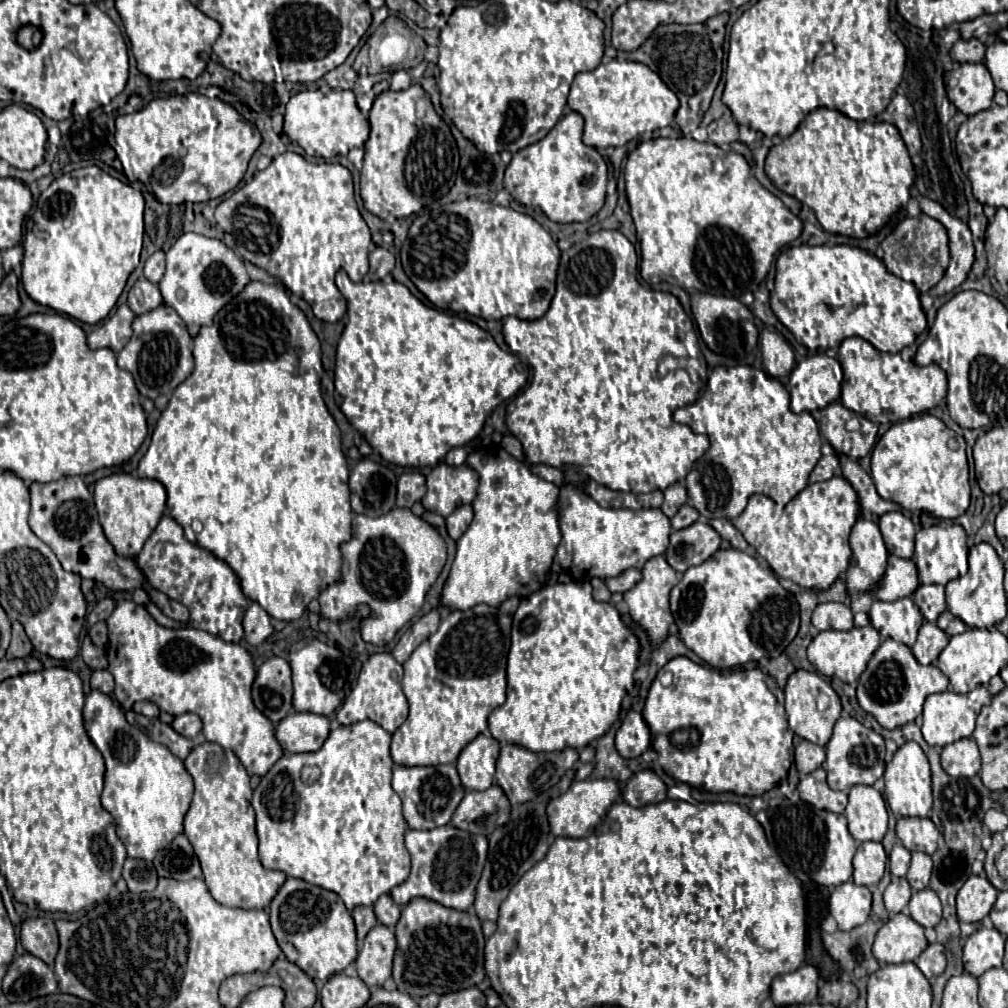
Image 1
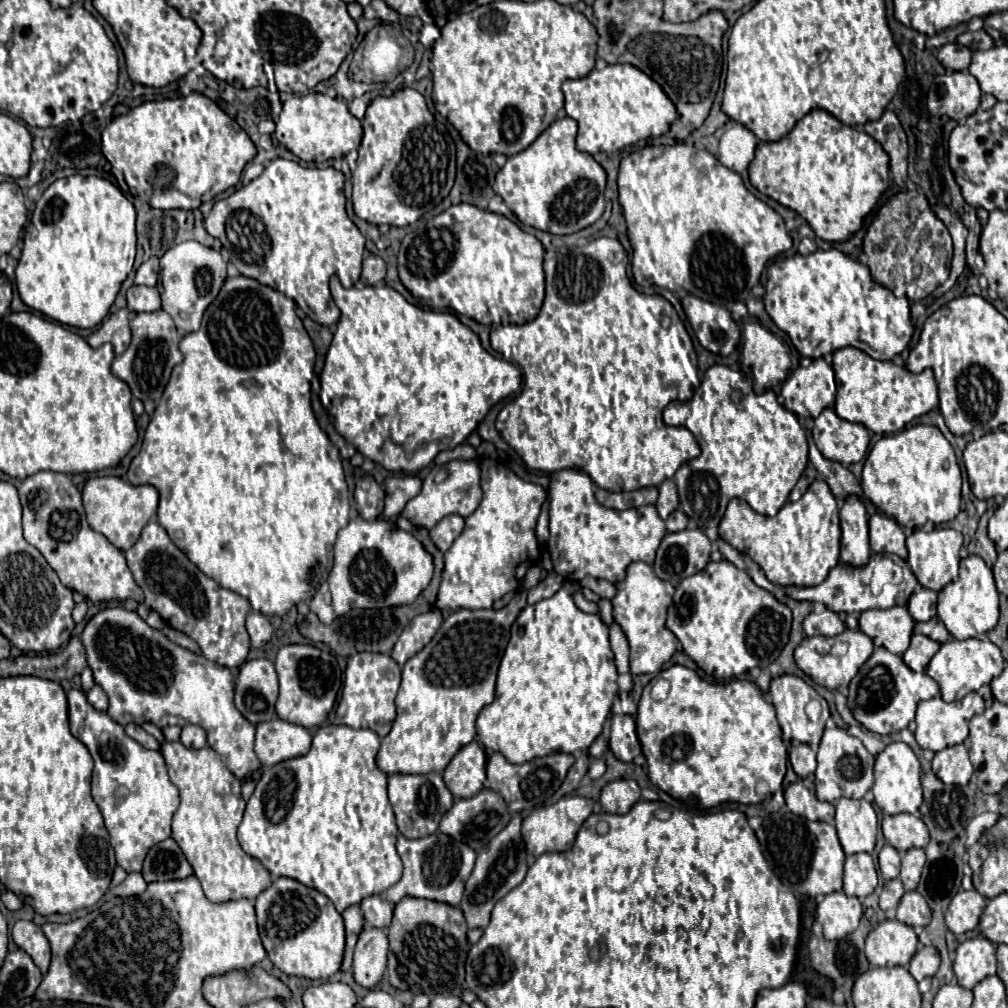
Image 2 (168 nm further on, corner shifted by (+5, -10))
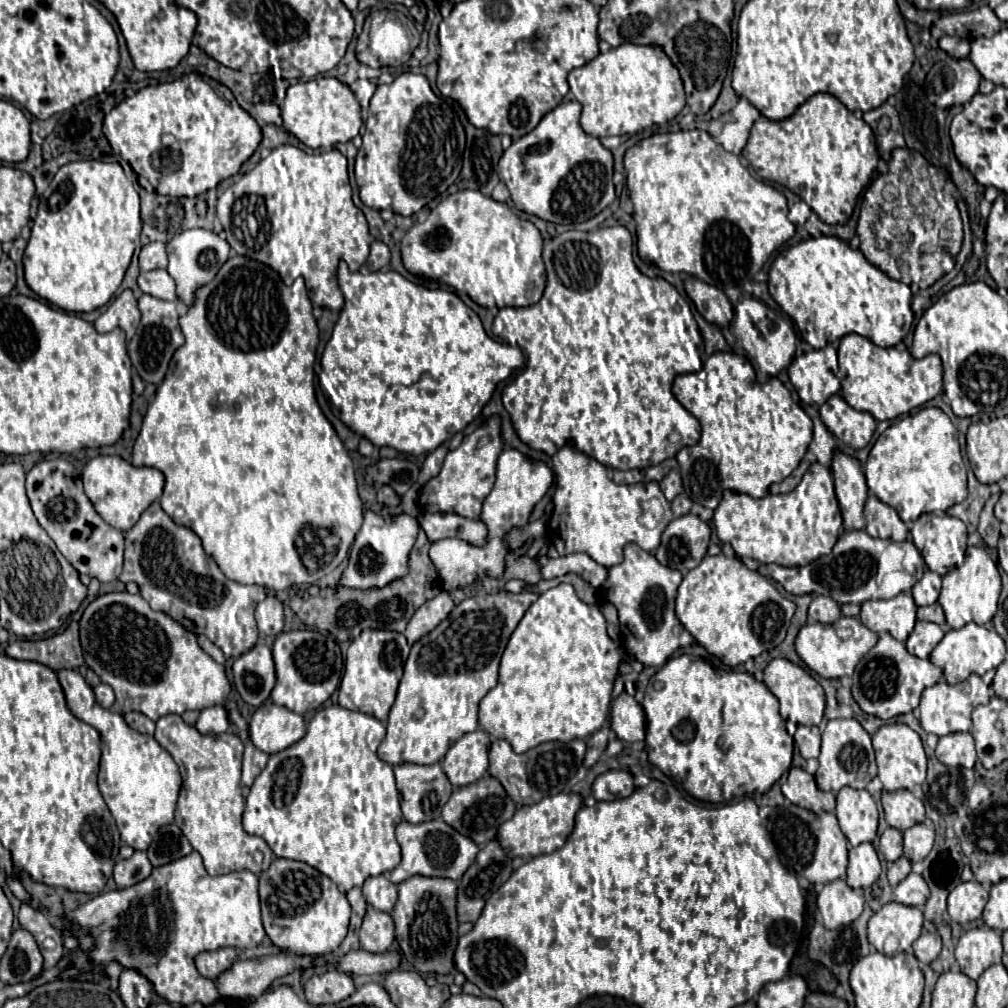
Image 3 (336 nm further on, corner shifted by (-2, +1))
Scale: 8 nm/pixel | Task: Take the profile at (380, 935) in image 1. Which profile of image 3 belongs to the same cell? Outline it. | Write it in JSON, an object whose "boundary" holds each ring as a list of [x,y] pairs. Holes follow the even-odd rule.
{"boundary":[[[369,907],[363,919],[363,927],[359,931],[359,939],[361,949],[369,953],[385,953],[395,941],[395,927],[391,915]]]}

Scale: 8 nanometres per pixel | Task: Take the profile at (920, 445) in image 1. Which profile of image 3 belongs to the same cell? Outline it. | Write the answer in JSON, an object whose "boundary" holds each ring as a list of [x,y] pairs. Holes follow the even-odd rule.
{"boundary":[[[923,407],[917,413],[911,413],[899,423],[893,423],[891,427],[887,427],[869,451],[865,477],[867,477],[867,487],[883,503],[897,509],[899,517],[905,523],[915,521],[923,513],[947,511],[949,507],[961,503],[967,497],[967,470],[959,441],[957,441],[957,429],[953,427],[951,419],[941,409],[935,409],[935,407]]]}

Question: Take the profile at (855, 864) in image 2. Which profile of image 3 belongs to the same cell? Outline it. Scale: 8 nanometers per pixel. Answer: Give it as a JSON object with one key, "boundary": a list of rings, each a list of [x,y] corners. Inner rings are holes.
{"boundary":[[[861,843],[851,847],[849,851],[849,867],[847,867],[847,883],[853,889],[871,887],[881,875],[881,863],[877,851],[871,843]]]}

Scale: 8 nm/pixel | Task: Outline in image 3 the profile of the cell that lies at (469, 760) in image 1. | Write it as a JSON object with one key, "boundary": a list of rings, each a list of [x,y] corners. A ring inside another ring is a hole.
{"boundary":[[[481,729],[463,735],[447,751],[441,767],[455,787],[479,781],[489,767],[489,735]]]}

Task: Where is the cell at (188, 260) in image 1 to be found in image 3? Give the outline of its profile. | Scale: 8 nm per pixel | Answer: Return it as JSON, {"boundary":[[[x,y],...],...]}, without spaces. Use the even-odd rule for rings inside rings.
{"boundary":[[[189,229],[189,231],[183,231],[183,233],[175,235],[167,243],[167,255],[169,255],[167,271],[177,283],[177,297],[187,307],[191,307],[195,303],[195,291],[199,287],[211,283],[215,279],[215,275],[219,273],[221,265],[229,259],[229,243],[225,239],[221,239],[219,235],[215,235],[213,231]]]}

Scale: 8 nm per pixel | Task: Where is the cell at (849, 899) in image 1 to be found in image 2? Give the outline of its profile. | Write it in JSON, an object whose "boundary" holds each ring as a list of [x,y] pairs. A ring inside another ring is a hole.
{"boundary":[[[832,892],[832,894],[824,896],[824,900],[816,908],[816,920],[822,924],[826,940],[840,940],[840,938],[852,934],[858,928],[860,916],[862,916],[862,906],[860,906],[858,898],[850,898],[844,892]]]}

